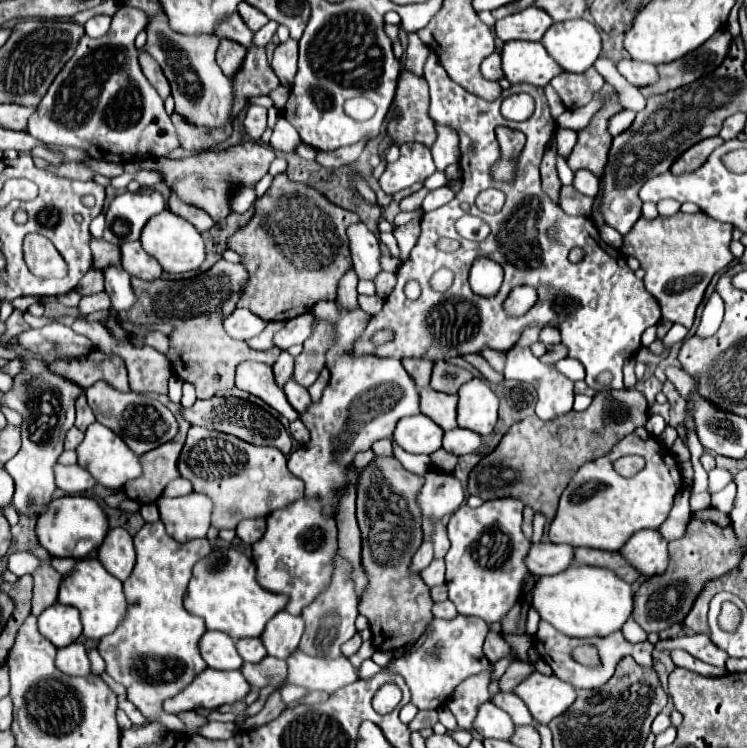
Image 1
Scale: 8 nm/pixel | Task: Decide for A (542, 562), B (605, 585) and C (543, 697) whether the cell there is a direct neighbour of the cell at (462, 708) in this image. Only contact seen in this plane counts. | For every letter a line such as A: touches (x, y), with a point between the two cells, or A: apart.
A: apart
B: apart
C: apart

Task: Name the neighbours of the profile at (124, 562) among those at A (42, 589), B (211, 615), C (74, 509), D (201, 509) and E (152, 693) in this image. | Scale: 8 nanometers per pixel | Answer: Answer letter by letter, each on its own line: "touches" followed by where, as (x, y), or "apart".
A: apart
B: apart
C: touches (103, 538)
D: apart
E: touches (134, 561)

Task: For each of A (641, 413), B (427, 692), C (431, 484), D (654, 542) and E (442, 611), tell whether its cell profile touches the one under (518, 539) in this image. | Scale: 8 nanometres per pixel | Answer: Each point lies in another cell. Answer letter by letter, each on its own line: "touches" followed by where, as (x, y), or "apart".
A: touches (507, 497)
B: touches (475, 616)
C: touches (449, 541)
D: apart
E: touches (454, 605)

